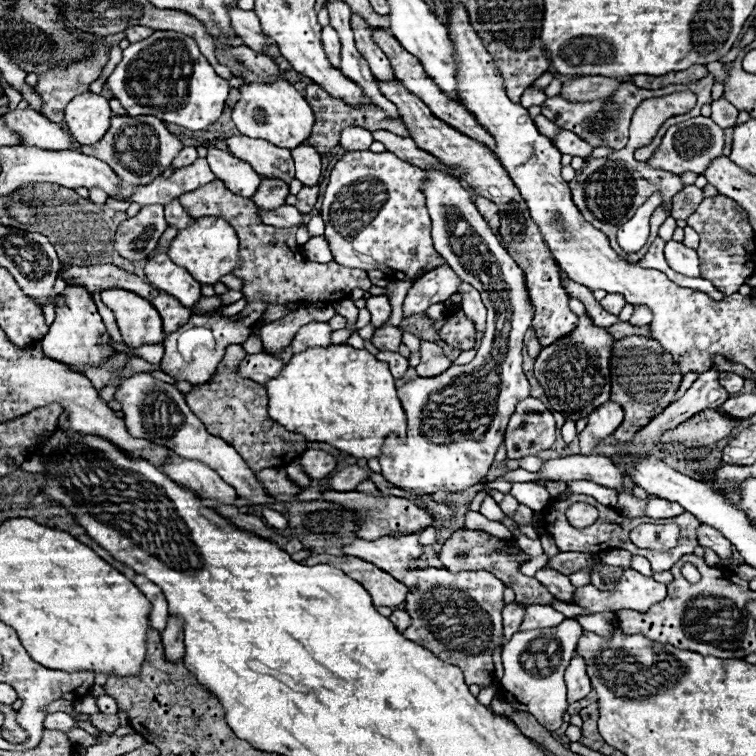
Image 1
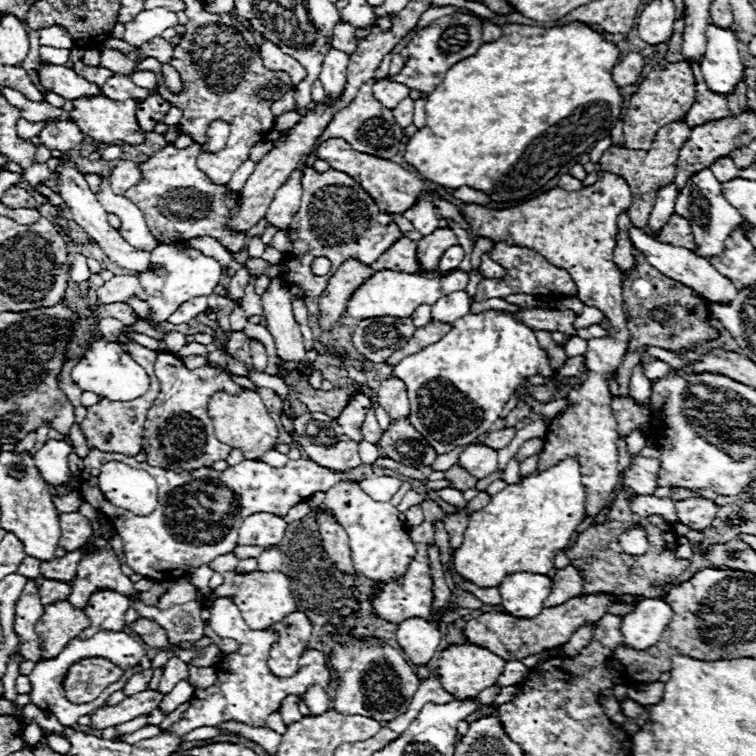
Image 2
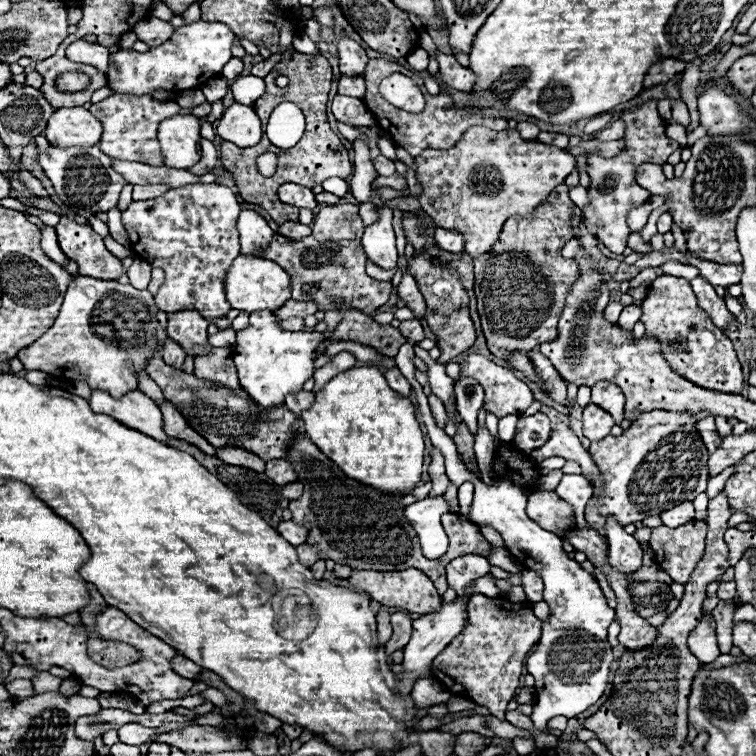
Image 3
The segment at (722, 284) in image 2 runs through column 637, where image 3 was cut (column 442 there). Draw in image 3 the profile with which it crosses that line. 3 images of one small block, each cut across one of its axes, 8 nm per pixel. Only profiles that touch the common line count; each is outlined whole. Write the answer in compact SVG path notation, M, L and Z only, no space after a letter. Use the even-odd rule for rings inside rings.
M438 228L434 232L434 238L436 238L436 244L438 248L442 250L448 250L452 254L458 254L464 250L464 234L458 232L458 230L446 230L446 228Z

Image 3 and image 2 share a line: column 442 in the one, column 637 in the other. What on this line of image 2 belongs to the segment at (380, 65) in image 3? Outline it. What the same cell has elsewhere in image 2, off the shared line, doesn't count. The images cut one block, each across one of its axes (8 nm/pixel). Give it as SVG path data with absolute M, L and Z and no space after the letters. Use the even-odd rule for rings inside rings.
M660 60L646 76L646 80L640 84L638 92L630 98L630 104L624 112L622 118L622 128L624 128L624 138L626 138L626 148L632 150L648 150L652 140L654 140L654 132L658 132L658 128L676 122L676 120L684 120L690 106L694 104L694 90L696 82L692 76L692 68L688 62L678 62L678 64L670 64L666 60Z

